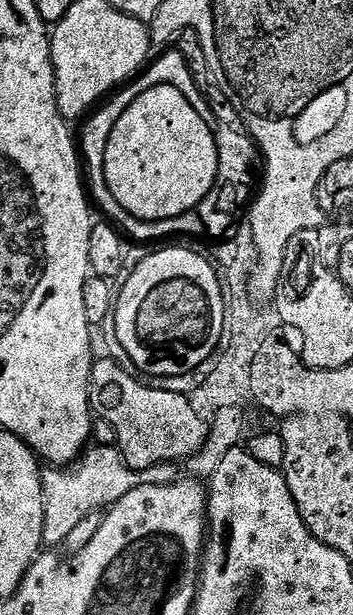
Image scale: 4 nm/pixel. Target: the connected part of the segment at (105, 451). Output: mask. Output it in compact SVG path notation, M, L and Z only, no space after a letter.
M96 445L88 446L74 463L62 469L44 470L42 472L45 509L44 544L51 549L62 548L67 542L69 533L73 533L73 529L84 517L89 517L89 513L111 508L114 503L121 501L121 497L125 497L125 493L133 493L133 489L141 485L153 485L170 480L171 470L170 466L164 465L137 472L124 461L118 446Z

